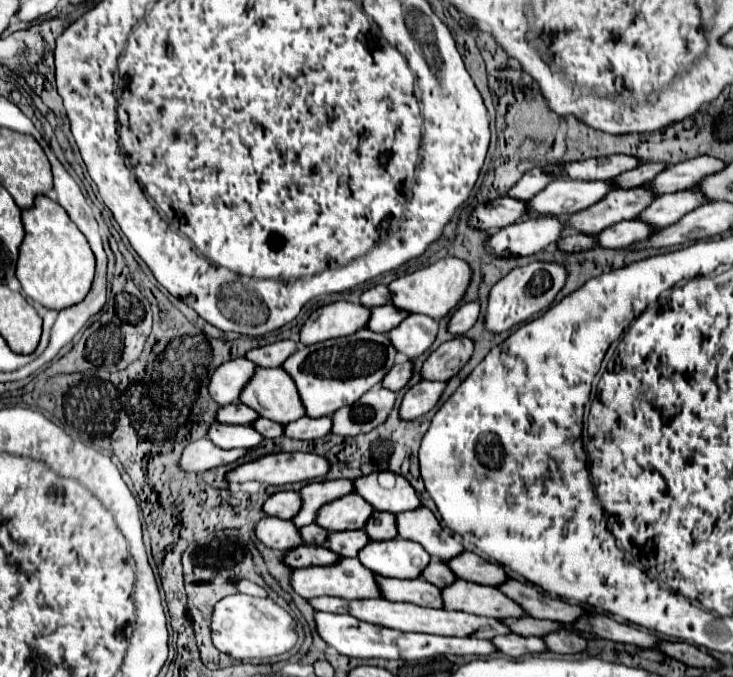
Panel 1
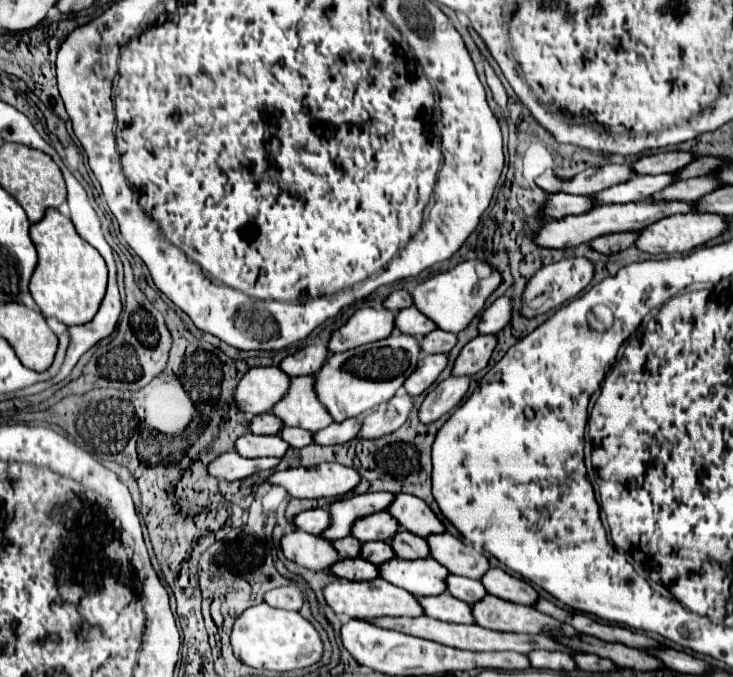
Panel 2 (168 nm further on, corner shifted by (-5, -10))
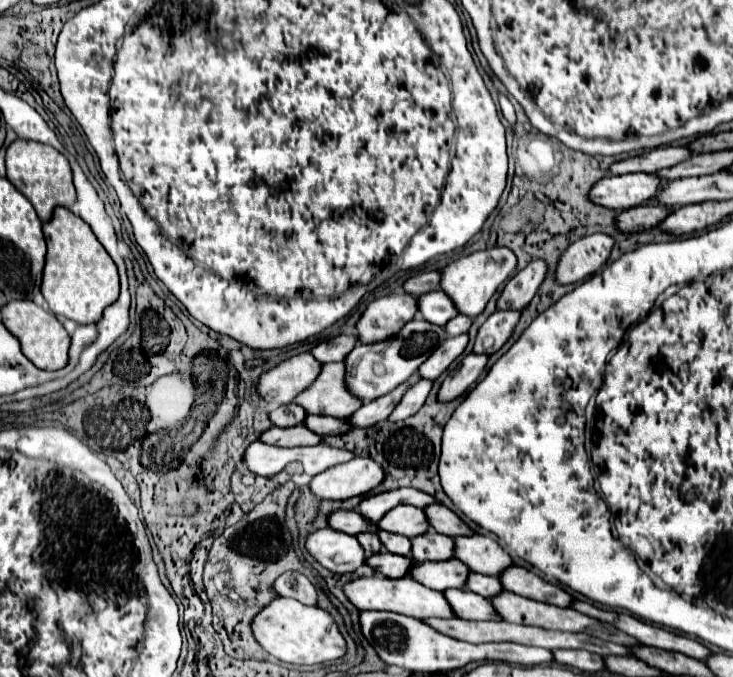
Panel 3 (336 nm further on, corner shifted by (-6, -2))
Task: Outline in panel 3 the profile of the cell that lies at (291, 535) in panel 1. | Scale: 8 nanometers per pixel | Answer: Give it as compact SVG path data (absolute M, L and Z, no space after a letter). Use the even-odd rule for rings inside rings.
M315 529L305 539L305 549L329 571L351 573L365 563L363 549L353 535L335 529Z

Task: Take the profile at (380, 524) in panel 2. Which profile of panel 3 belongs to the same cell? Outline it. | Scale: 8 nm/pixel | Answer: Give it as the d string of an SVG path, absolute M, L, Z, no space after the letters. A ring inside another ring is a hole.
M411 505L393 507L391 511L387 511L387 515L383 515L377 527L389 533L405 535L405 537L415 537L415 535L429 531L429 523L425 519L423 509L417 509Z

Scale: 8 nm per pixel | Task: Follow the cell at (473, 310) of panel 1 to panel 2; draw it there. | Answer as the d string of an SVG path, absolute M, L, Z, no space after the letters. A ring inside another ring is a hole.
M508 295L498 297L488 309L484 309L480 319L480 333L498 333L502 331L512 317L512 299Z

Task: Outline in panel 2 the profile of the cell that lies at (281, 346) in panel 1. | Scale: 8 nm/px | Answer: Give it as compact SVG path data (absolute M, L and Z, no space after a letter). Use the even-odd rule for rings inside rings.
M308 345L300 351L296 351L294 355L288 355L280 367L282 371L286 371L292 377L298 375L314 375L318 369L322 369L322 365L328 361L330 351L326 345Z

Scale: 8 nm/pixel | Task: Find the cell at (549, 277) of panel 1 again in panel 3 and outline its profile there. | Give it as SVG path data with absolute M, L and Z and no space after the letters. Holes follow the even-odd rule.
M595 233L571 243L557 263L555 271L557 285L571 285L597 273L609 259L611 247L613 237L605 233Z

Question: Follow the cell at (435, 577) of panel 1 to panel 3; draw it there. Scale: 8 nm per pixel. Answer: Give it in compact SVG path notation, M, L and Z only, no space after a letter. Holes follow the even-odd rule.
M473 571L469 573L465 587L467 587L469 591L481 595L481 597L487 597L487 599L503 591L503 587L501 587L501 583L499 583L499 577L489 577L489 575L473 573Z

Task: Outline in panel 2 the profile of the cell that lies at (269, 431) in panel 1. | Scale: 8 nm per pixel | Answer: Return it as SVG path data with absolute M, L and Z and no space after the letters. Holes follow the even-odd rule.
M284 427L280 431L280 435L282 435L282 439L286 439L296 449L314 443L314 433L306 431L306 429L300 429L300 427Z

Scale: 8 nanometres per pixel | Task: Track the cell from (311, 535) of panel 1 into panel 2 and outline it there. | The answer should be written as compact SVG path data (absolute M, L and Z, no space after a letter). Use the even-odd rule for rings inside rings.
M346 537L346 539L334 541L334 547L338 549L338 553L340 553L342 559L346 559L346 557L358 557L362 541L358 541L356 537Z

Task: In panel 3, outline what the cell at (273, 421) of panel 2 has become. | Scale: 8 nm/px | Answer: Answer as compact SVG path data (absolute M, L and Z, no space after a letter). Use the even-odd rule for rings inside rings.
M289 403L289 405L283 405L283 407L277 407L269 413L269 421L277 427L291 427L291 425L299 425L303 419L305 419L305 409L295 405L295 403Z

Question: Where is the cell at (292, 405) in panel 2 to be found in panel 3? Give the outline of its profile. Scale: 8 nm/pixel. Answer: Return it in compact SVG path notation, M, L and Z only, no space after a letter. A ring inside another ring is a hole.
M325 363L315 383L301 391L295 397L295 403L303 405L303 409L309 415L331 415L345 419L363 403L345 389L343 373L345 373L343 363Z

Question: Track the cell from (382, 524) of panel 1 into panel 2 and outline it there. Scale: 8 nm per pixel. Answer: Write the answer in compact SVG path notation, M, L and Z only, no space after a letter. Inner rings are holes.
M400 531L398 537L394 537L390 541L390 545L394 545L396 555L402 559L424 559L430 555L426 539L414 535L414 533L408 533L408 531Z

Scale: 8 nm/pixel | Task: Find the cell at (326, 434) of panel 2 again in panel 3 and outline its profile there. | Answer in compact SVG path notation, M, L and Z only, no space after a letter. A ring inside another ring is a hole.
M403 383L397 389L393 389L391 393L377 397L369 403L363 403L363 407L359 407L359 411L355 411L355 415L347 417L347 423L351 423L351 427L363 427L365 429L365 427L371 427L379 421L385 421L405 391L407 391L407 385Z

